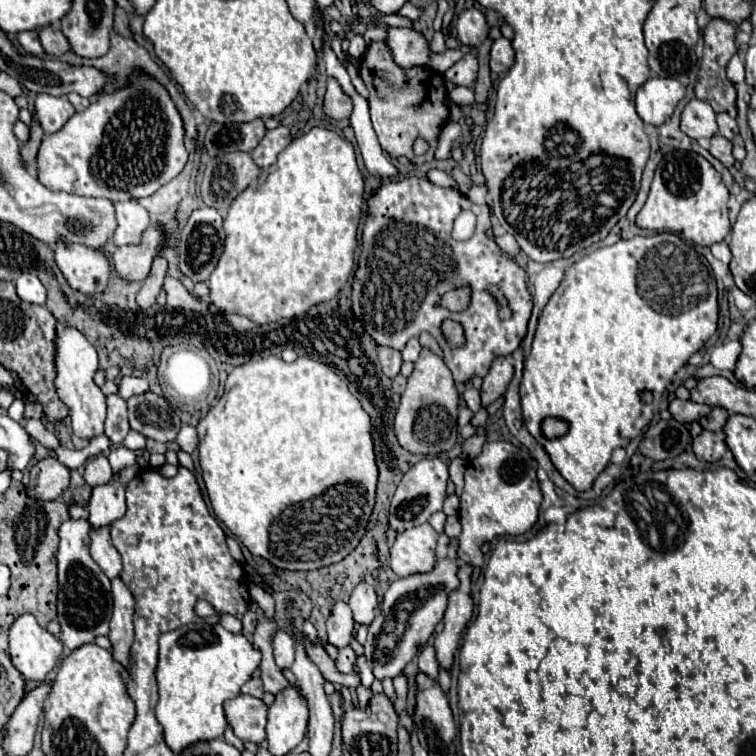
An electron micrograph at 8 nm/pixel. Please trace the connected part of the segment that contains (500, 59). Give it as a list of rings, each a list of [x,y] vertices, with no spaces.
[[[499,38],[493,42],[491,48],[491,72],[505,74],[515,62],[515,50],[511,46],[511,40]]]

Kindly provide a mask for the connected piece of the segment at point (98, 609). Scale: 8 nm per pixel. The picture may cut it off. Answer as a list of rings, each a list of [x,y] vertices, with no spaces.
[[[67,520],[59,528],[59,602],[57,602],[57,620],[61,624],[61,644],[69,650],[81,648],[83,644],[95,642],[97,636],[109,634],[109,620],[113,612],[111,600],[111,582],[103,570],[91,560],[87,548],[87,520]]]

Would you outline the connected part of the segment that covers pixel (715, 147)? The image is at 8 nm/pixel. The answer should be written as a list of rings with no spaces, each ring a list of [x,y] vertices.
[[[715,134],[711,138],[711,146],[709,146],[709,152],[721,160],[727,168],[731,168],[735,164],[735,158],[733,158],[733,144],[729,140],[723,140],[723,136]]]

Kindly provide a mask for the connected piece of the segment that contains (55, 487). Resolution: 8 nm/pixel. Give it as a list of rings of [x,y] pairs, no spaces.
[[[45,458],[31,468],[27,494],[39,500],[55,500],[69,486],[69,468],[57,458]]]

